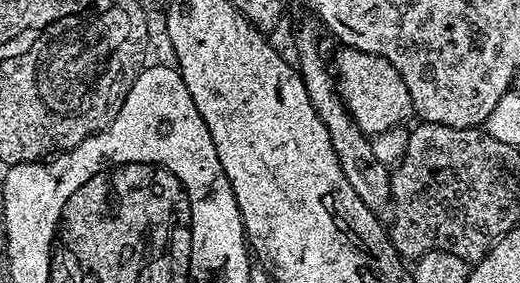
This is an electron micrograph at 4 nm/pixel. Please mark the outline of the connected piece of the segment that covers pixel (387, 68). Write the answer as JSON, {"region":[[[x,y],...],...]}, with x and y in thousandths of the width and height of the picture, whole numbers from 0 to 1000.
{"region":[[[665,166],[650,180],[654,187],[646,194],[644,216],[640,201],[640,230],[648,247],[648,297],[687,449],[694,449],[702,473],[719,477],[733,463],[748,463],[758,442],[775,442],[781,413],[792,410],[794,389],[787,322],[765,251],[727,187],[704,187]]]}

